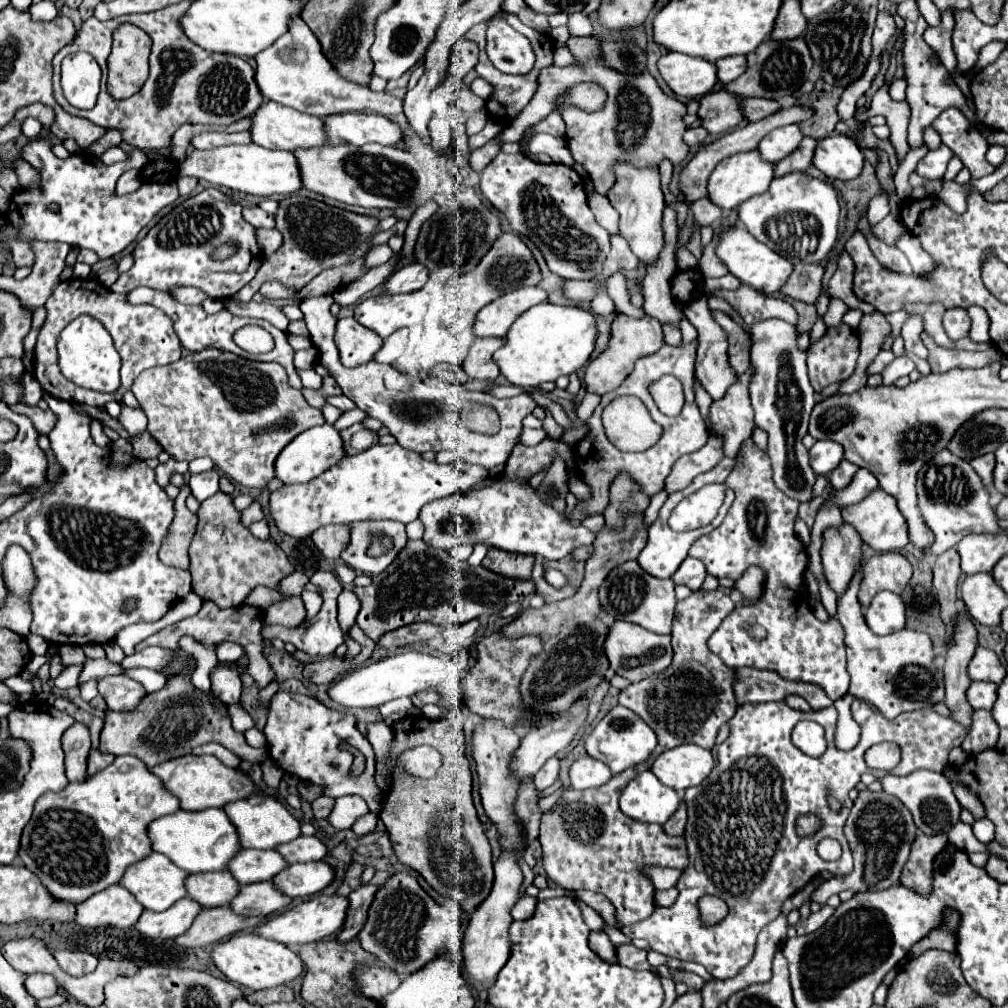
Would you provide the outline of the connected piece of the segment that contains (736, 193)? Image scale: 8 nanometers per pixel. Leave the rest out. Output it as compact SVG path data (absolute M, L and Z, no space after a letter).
M756 150L740 152L736 156L730 156L722 160L714 172L708 178L708 198L712 204L716 204L722 210L734 210L738 204L746 202L752 196L758 196L768 190L768 184L774 178L774 164L768 164L766 160L760 160L760 154Z

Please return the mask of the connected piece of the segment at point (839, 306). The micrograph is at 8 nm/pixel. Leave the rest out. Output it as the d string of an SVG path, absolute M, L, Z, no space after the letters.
M830 298L830 308L828 308L828 312L824 314L826 326L836 326L836 324L840 324L846 310L848 310L848 306L844 304L844 300L840 300L840 298Z

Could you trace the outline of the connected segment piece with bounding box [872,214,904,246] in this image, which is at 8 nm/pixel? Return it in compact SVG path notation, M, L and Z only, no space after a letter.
M888 214L882 222L878 222L876 226L872 226L872 232L882 238L884 242L892 244L896 242L896 236L900 236L900 232L904 232L904 224L900 220L900 216L894 216L894 214Z

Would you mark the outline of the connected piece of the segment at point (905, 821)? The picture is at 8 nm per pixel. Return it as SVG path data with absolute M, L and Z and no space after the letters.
M870 790L860 792L858 800L852 806L848 822L844 826L844 834L850 842L850 850L854 856L854 868L848 876L834 876L832 880L822 882L812 892L812 900L824 906L830 896L840 894L842 890L852 890L852 892L884 890L898 884L902 868L910 856L910 848L916 838L916 832L918 826L914 824L910 810L900 800L892 798L886 792L870 792Z

